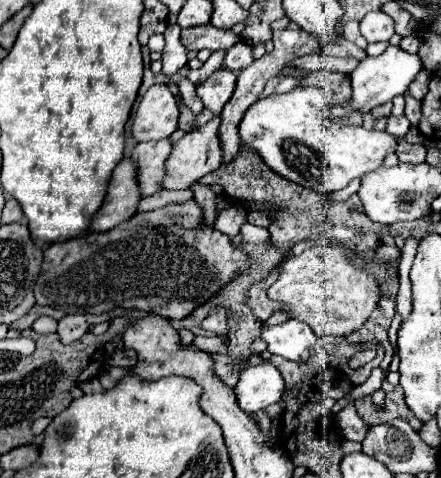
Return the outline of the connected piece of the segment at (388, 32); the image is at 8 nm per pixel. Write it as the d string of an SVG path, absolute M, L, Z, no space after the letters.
M380 10L370 12L360 22L360 34L366 38L368 44L390 40L392 34L394 34L394 20L388 14L380 12Z

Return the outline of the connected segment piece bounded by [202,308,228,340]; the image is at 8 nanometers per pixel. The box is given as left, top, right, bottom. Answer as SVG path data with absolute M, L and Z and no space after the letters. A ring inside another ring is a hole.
M222 308L214 310L214 312L202 322L202 328L208 328L208 330L214 332L216 336L220 336L222 340L228 338L228 336L226 336L226 312L224 312ZM206 324L208 324L208 326L206 326Z

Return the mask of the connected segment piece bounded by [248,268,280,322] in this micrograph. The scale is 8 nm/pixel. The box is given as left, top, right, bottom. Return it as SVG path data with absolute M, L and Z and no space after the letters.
M274 268L266 280L254 284L254 286L250 288L250 292L248 292L248 306L254 310L254 316L256 316L260 322L268 320L268 318L272 316L272 312L280 306L280 304L272 302L272 300L266 296L266 290L268 290L270 284L276 280L276 276L278 276L278 268Z

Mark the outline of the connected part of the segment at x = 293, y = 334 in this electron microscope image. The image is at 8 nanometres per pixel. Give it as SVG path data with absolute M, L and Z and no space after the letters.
M289 319L284 324L262 328L262 340L266 340L272 354L292 362L306 362L314 350L316 334L308 326Z

